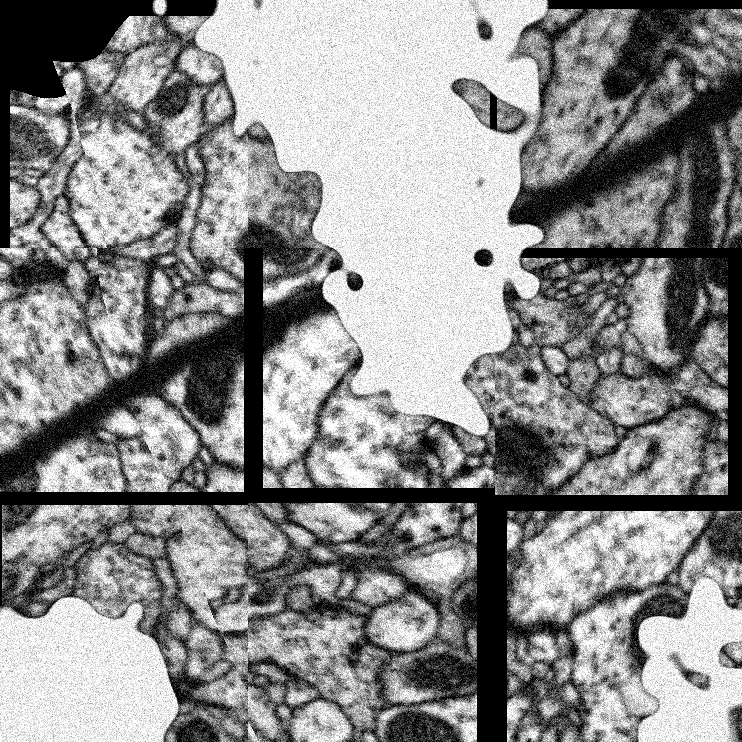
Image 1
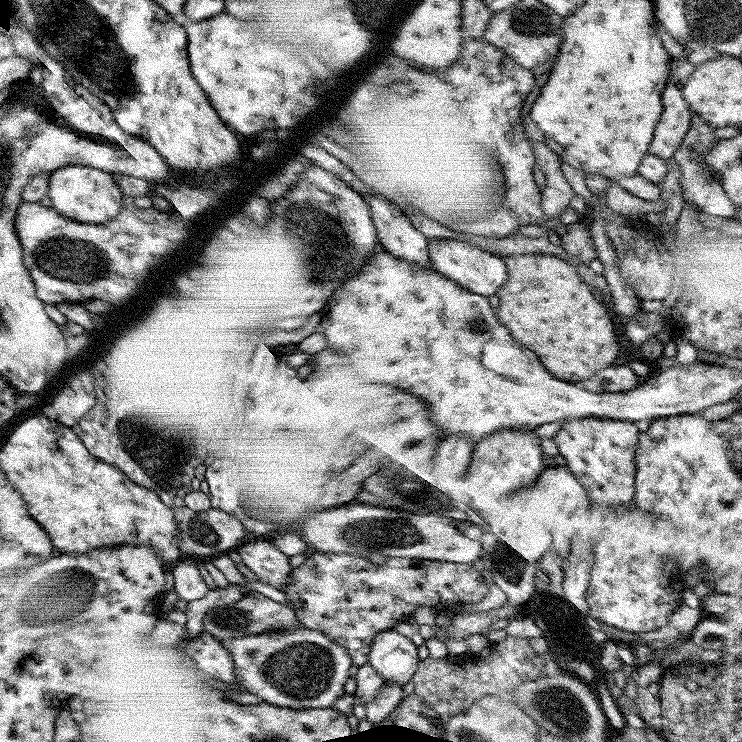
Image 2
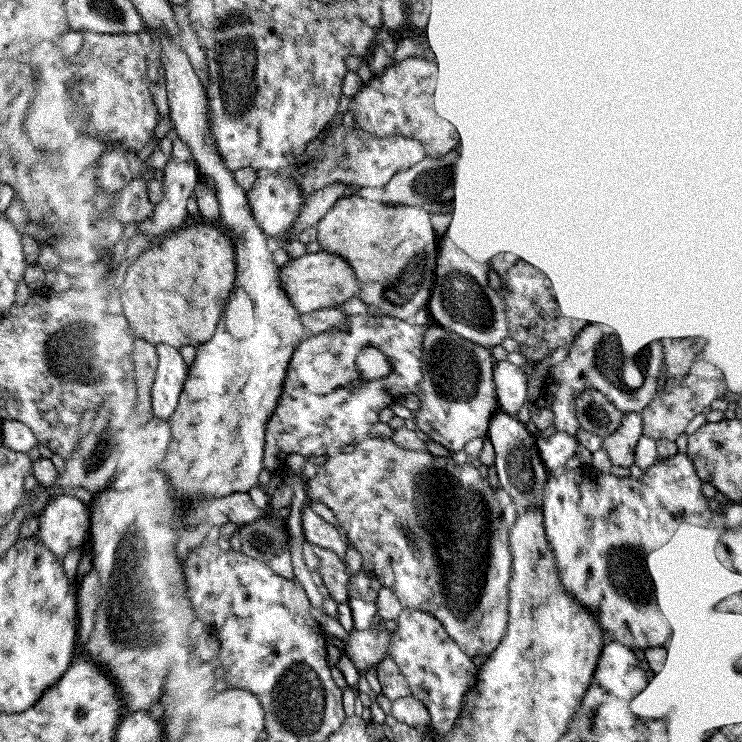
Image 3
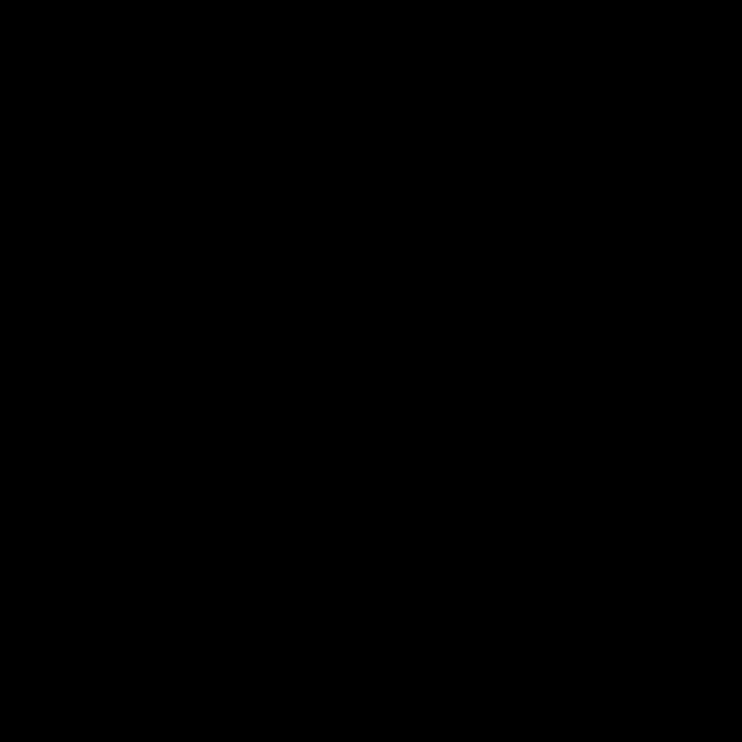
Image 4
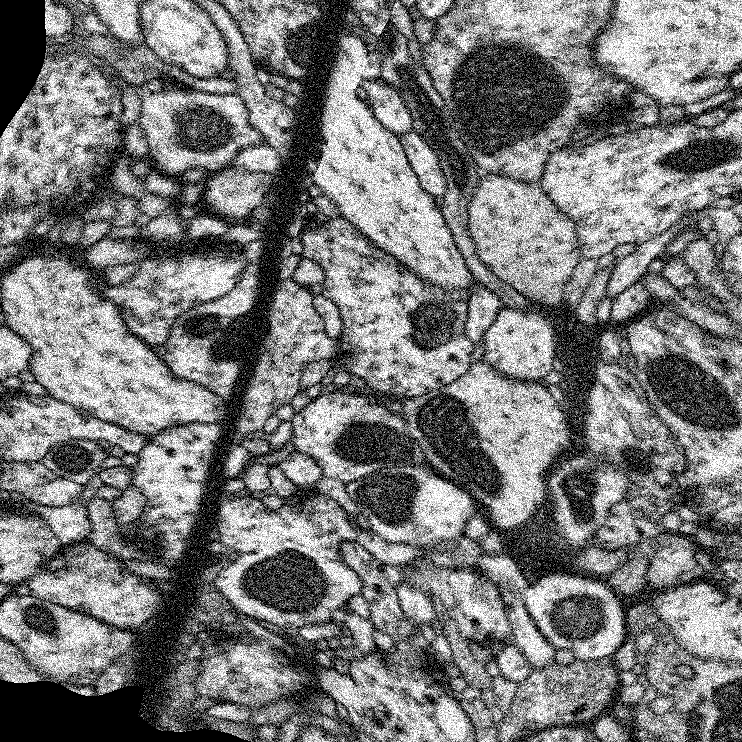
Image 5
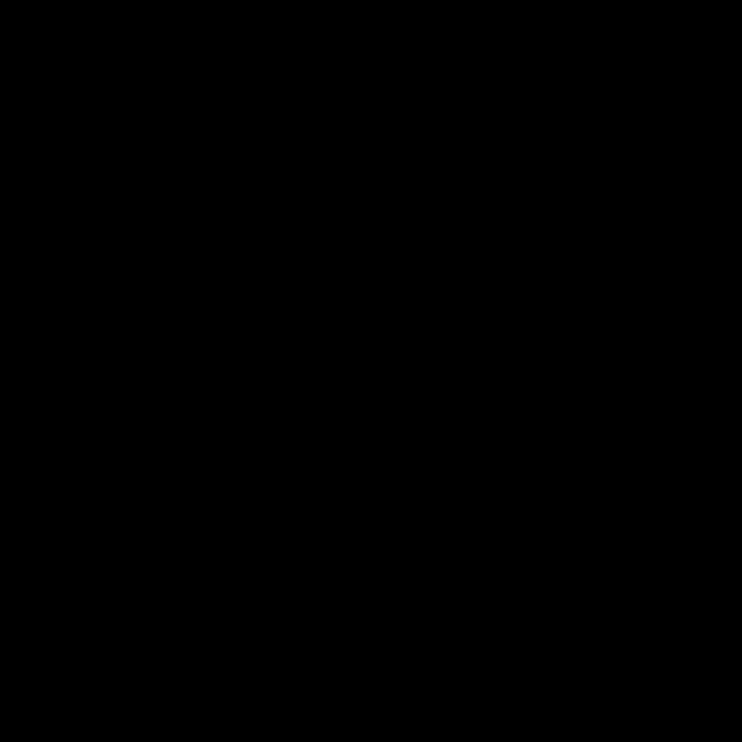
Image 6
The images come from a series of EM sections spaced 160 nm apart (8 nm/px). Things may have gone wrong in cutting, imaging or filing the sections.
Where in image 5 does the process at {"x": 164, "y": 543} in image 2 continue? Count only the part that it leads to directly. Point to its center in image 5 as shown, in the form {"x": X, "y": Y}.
{"x": 87, "y": 366}

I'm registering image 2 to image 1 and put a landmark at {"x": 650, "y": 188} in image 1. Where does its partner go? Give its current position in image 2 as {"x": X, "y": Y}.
{"x": 26, "y": 242}

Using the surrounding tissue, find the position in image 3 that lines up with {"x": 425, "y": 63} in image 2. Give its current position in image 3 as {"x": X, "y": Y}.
{"x": 4, "y": 399}

